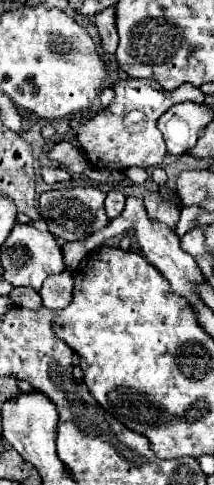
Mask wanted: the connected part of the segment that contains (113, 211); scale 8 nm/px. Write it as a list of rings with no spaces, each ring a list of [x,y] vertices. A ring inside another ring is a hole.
[[[110,191],[108,193],[108,197],[106,197],[106,215],[108,215],[108,219],[114,219],[122,213],[124,201],[126,201],[126,197],[120,191]]]

